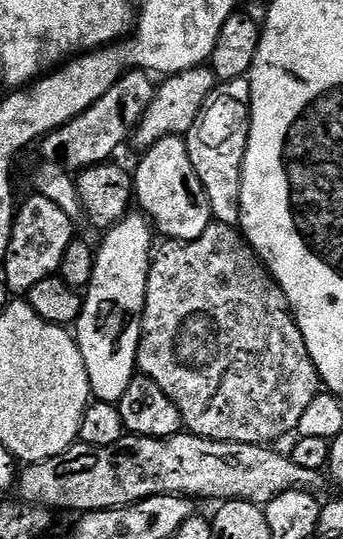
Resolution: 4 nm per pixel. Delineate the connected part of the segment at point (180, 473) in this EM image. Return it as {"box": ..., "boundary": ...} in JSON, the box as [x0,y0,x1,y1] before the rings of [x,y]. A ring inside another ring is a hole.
{"box":[16,433,323,513],"boundary":[[[129,433],[123,434],[120,441],[116,441],[116,445],[108,445],[107,447],[97,447],[96,445],[88,445],[81,441],[74,444],[64,453],[60,453],[56,457],[48,457],[39,463],[25,464],[19,470],[18,482],[16,484],[16,495],[21,502],[32,503],[36,507],[45,507],[47,509],[55,509],[59,507],[62,511],[78,511],[77,513],[85,513],[87,511],[112,511],[116,507],[131,507],[133,503],[139,503],[141,499],[148,497],[156,497],[157,495],[184,495],[193,497],[195,500],[201,499],[218,499],[217,501],[225,501],[228,499],[239,499],[240,501],[248,501],[249,503],[256,503],[265,505],[276,501],[276,497],[280,497],[280,493],[288,493],[289,491],[309,491],[311,493],[321,492],[323,472],[313,471],[312,469],[300,469],[300,465],[296,465],[296,461],[292,461],[289,454],[282,455],[270,445],[263,445],[261,443],[233,443],[232,441],[212,441],[205,439],[199,435],[192,435],[189,433],[179,433],[173,435],[170,439],[149,439],[143,435],[131,435]]]}

